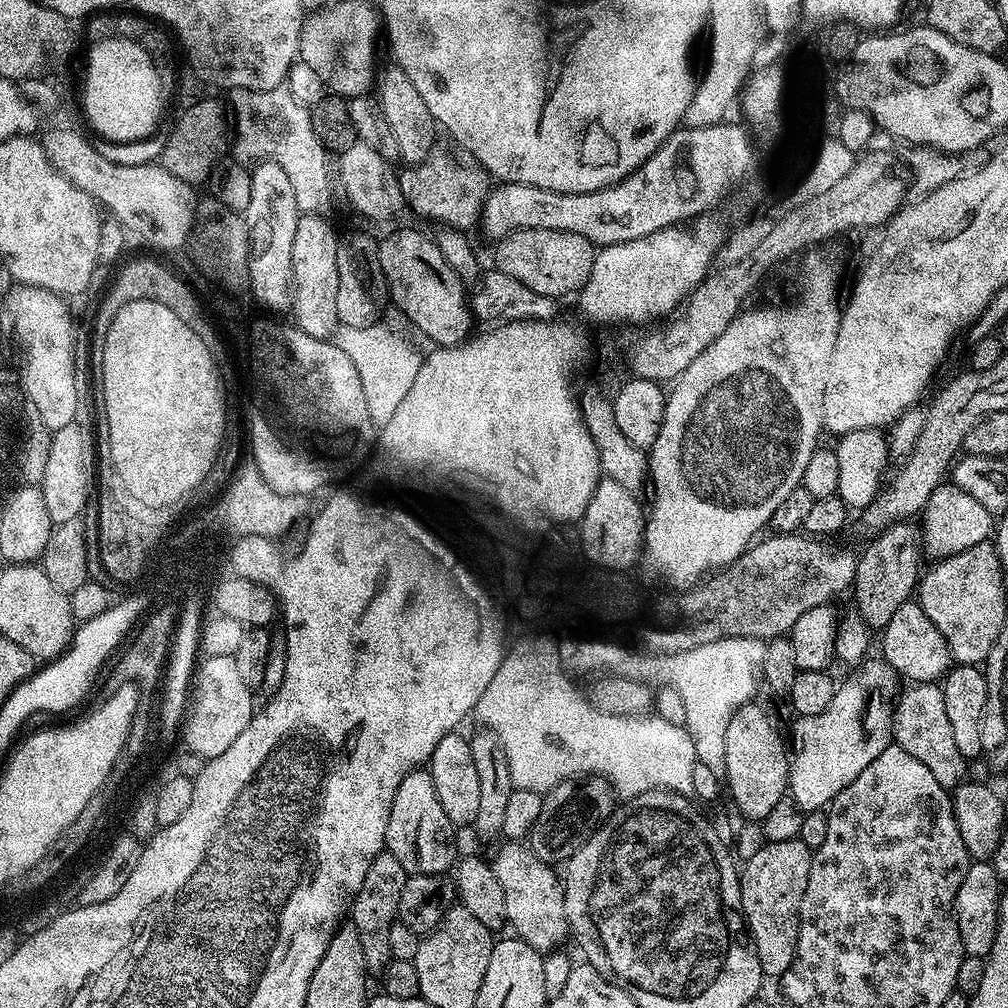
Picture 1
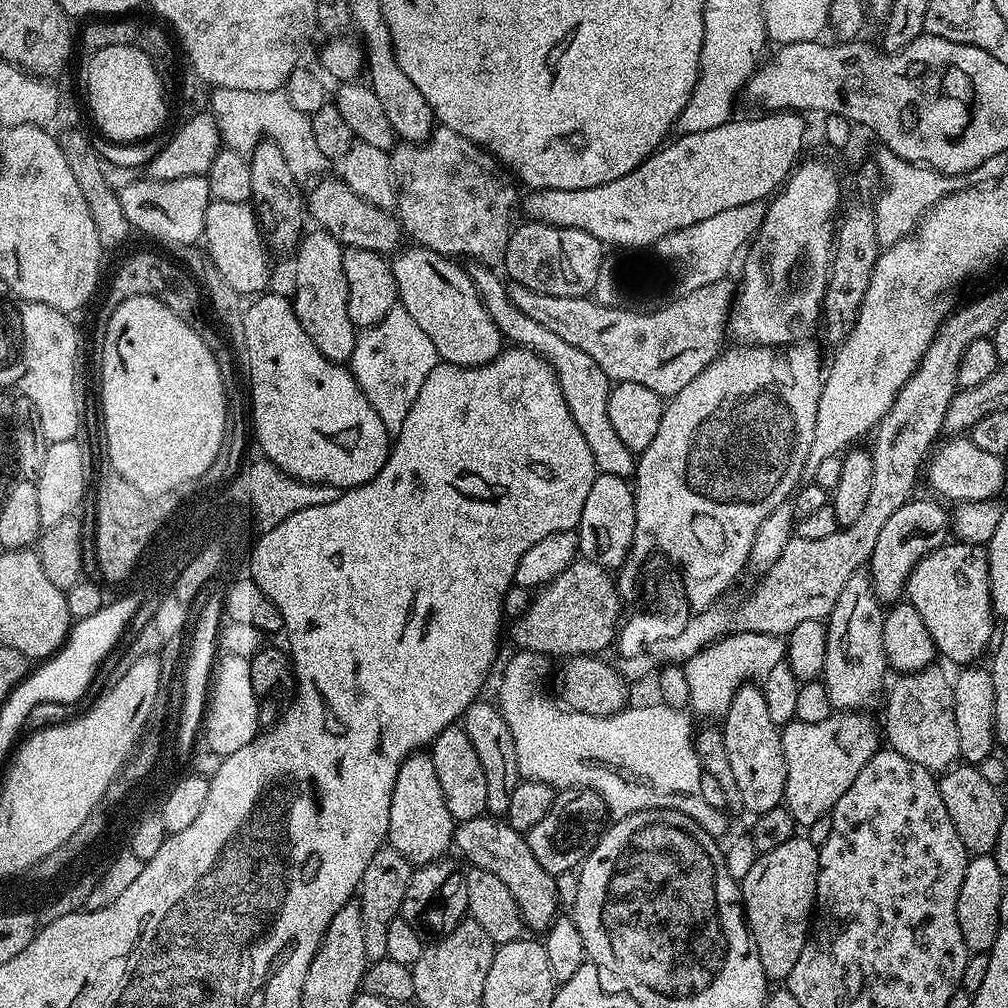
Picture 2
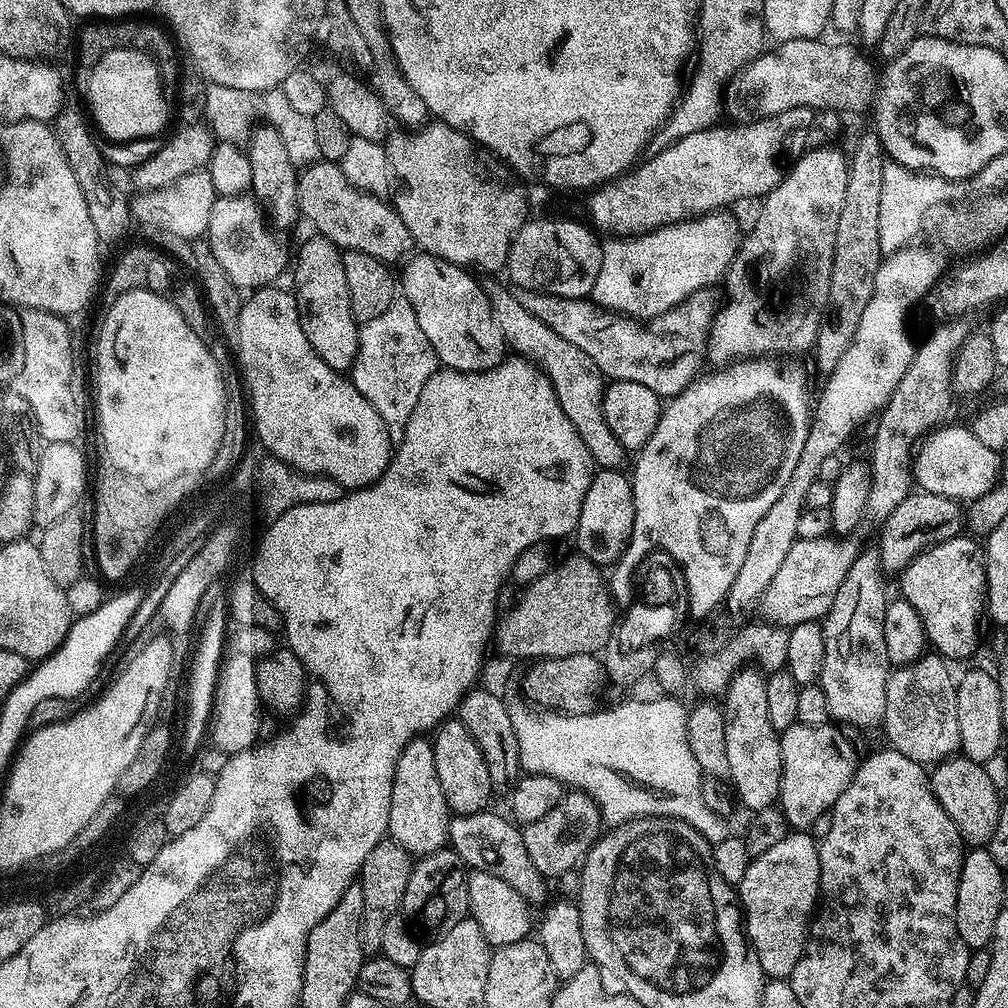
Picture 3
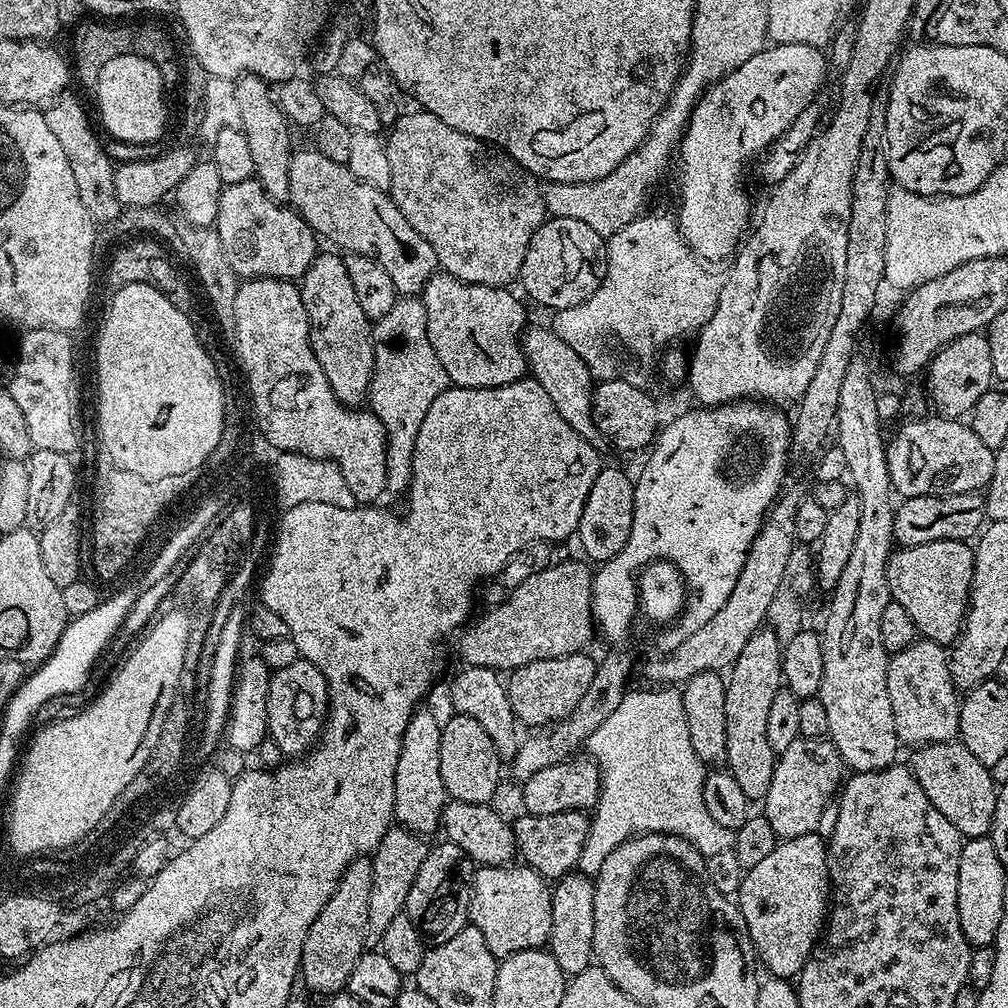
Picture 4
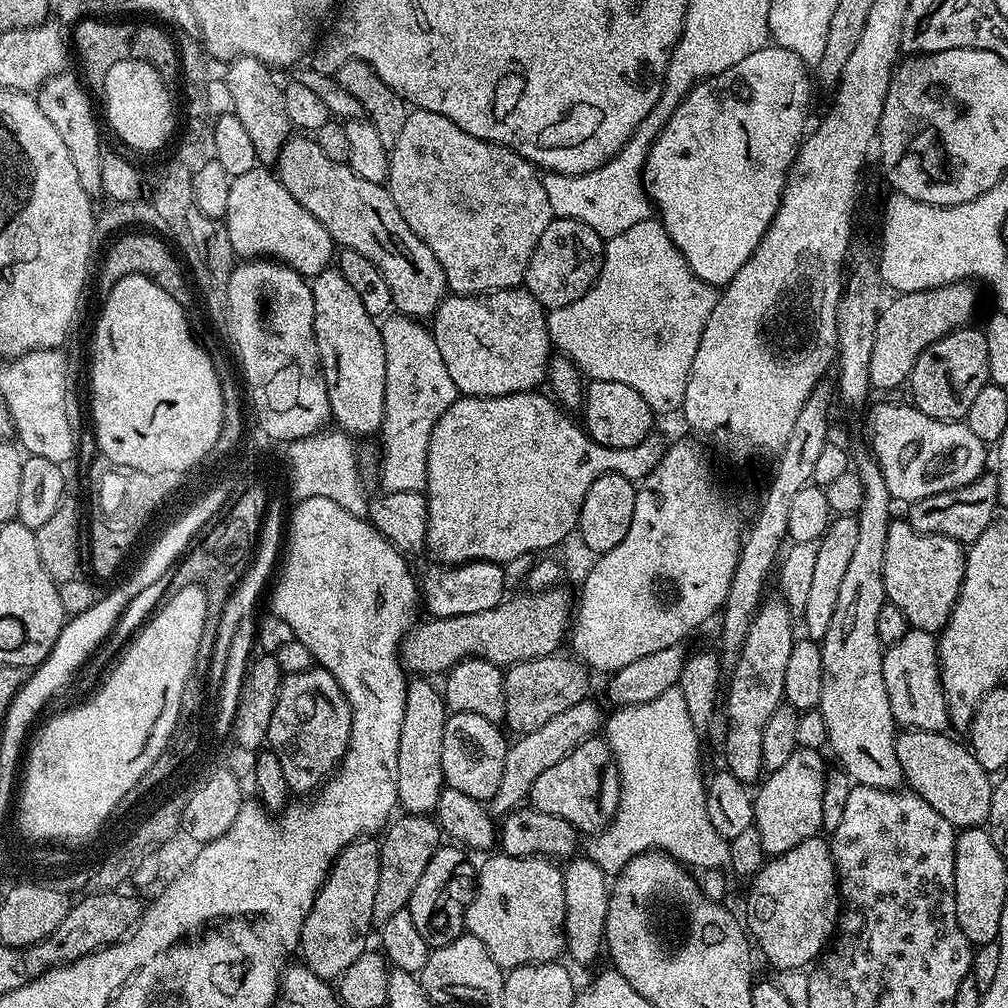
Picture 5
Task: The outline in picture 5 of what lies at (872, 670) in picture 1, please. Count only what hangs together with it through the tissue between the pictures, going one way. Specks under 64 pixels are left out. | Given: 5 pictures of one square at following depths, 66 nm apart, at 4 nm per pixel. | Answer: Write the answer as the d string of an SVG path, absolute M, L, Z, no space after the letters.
M797 748L794 754L778 770L768 772L766 779L759 785L760 793L754 796L754 827L758 830L760 845L769 857L786 854L786 850L794 850L798 842L806 842L806 838L817 835L822 829L822 794L826 767L821 753L814 748Z

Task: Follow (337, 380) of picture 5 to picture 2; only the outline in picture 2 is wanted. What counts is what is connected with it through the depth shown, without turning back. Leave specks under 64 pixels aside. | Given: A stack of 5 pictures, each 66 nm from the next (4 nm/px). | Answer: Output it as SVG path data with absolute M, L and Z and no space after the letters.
M309 231L294 252L296 272L300 275L300 296L291 297L292 306L298 322L302 322L302 330L306 330L310 342L318 346L322 355L328 360L348 362L356 345L358 329L350 322L346 274L342 270L344 248L329 232L315 231Z

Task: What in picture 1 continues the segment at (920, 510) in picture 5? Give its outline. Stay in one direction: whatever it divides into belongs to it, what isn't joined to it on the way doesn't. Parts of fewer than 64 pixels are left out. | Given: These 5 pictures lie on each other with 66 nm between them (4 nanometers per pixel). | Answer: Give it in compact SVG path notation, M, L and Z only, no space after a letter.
M901 522L887 525L881 536L876 536L859 553L856 561L856 604L864 620L874 630L883 630L886 622L894 618L898 606L913 599L922 575L920 559L926 556L926 543L922 528L916 522Z

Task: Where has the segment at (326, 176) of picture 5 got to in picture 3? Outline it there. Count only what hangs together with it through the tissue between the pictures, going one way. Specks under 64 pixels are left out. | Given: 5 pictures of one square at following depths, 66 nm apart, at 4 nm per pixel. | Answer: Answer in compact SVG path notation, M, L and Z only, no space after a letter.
M317 160L314 164L301 167L296 177L298 182L298 207L300 216L313 224L315 231L324 236L330 243L344 252L361 252L370 254L370 258L378 258L383 264L396 266L396 263L407 261L413 255L414 245L410 230L406 230L406 222L396 212L395 207L387 199L372 196L361 188L356 188L342 174L339 163Z

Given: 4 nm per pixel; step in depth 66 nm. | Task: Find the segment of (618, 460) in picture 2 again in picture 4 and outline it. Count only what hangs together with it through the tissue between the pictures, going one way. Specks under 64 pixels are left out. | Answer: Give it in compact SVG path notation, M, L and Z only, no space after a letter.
M546 326L527 327L521 335L521 344L531 377L536 379L549 395L558 414L579 436L589 440L595 448L603 449L606 441L593 418L593 390L596 384L586 362Z

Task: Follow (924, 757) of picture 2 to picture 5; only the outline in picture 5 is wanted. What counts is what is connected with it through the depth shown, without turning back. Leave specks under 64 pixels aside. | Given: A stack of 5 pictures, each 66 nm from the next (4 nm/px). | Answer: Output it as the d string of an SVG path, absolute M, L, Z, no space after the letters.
M909 627L903 638L887 645L882 658L882 678L886 678L886 698L890 698L892 716L901 729L942 732L949 727L948 703L940 681L938 640L933 633Z

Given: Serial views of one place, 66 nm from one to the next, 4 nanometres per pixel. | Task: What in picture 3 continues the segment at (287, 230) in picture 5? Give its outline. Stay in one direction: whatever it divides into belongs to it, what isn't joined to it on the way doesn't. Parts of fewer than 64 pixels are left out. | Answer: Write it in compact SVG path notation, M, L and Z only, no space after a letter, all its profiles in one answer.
M217 196L214 210L210 210L210 226L206 233L206 243L212 247L214 258L222 265L222 270L230 274L230 282L241 290L266 288L277 283L284 271L289 271L290 256L284 244L275 236L273 225L256 197Z

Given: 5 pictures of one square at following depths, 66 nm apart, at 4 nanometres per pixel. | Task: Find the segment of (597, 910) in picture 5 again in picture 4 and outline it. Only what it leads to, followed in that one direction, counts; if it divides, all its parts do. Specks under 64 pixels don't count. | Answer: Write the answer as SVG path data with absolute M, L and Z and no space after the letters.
M573 870L555 881L552 888L552 925L546 945L554 962L562 966L565 977L582 974L593 967L594 957L594 880L591 875Z

